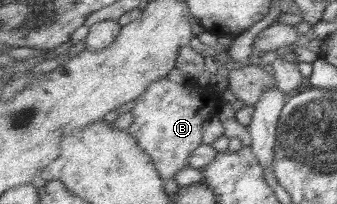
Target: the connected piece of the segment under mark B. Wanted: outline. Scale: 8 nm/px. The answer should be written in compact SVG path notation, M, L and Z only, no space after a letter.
M162 77L159 81L149 86L149 89L135 101L136 105L131 111L134 122L128 129L128 132L137 140L141 149L152 157L153 163L164 179L175 179L175 175L189 165L189 155L203 145L203 123L211 121L215 115L215 109L219 107L217 101L205 101L205 107L199 111L199 91L189 91L189 87L183 82L173 82Z

